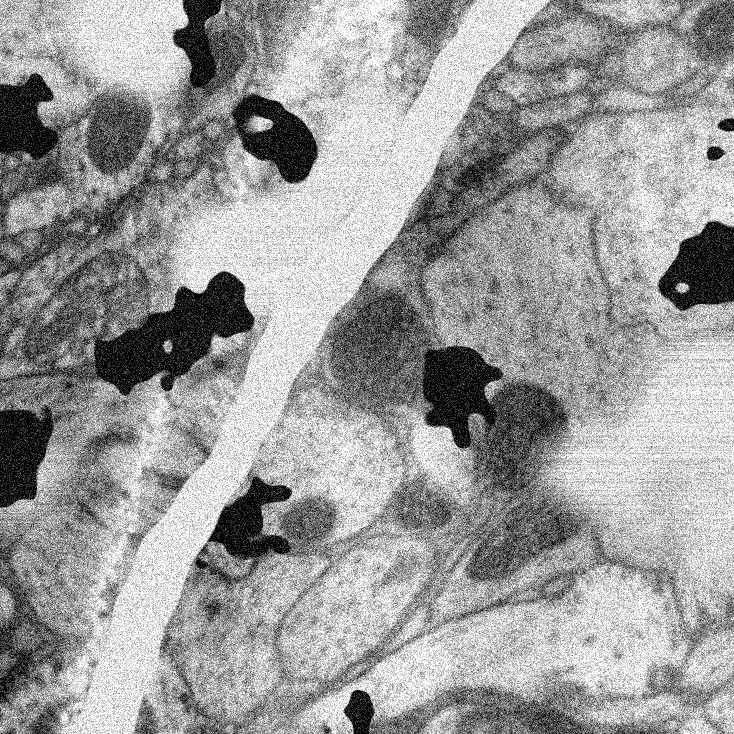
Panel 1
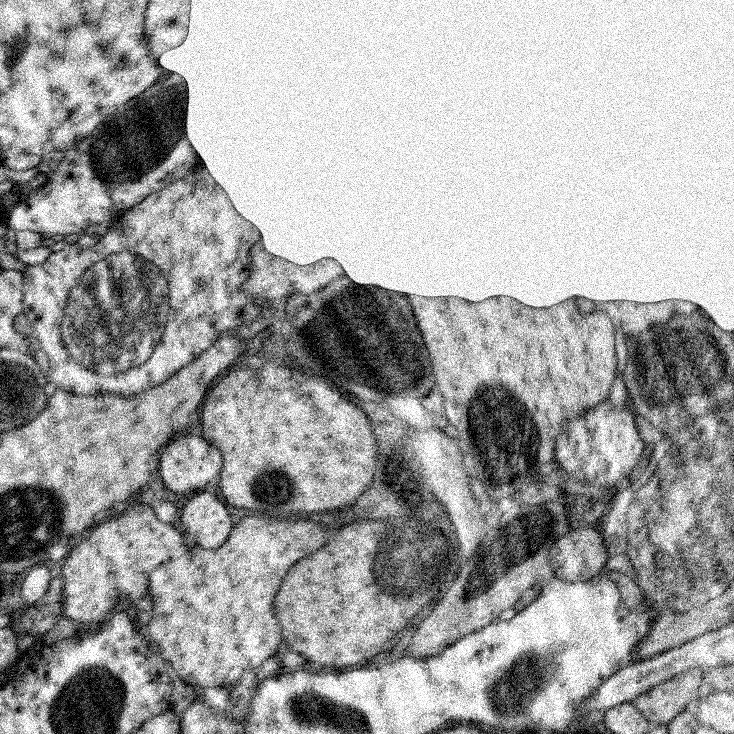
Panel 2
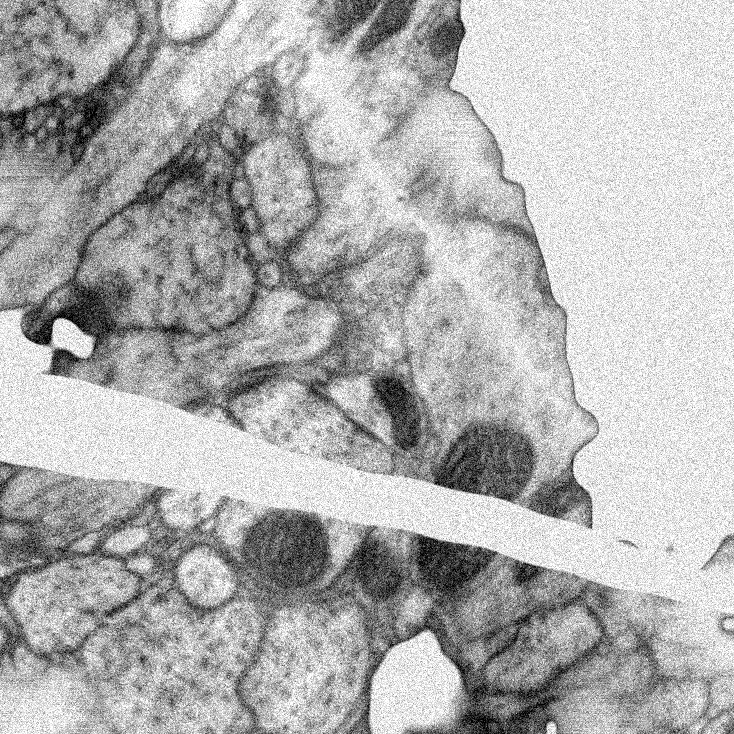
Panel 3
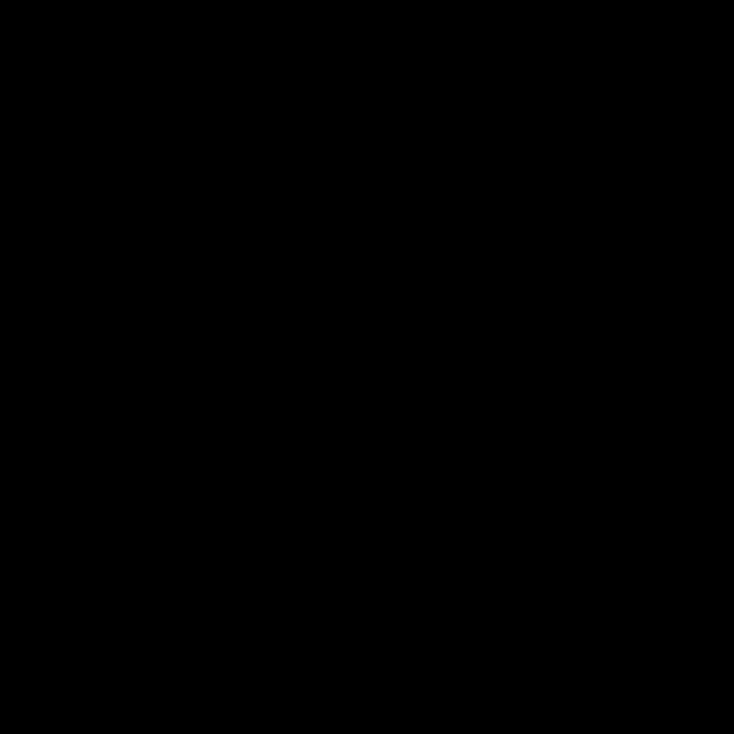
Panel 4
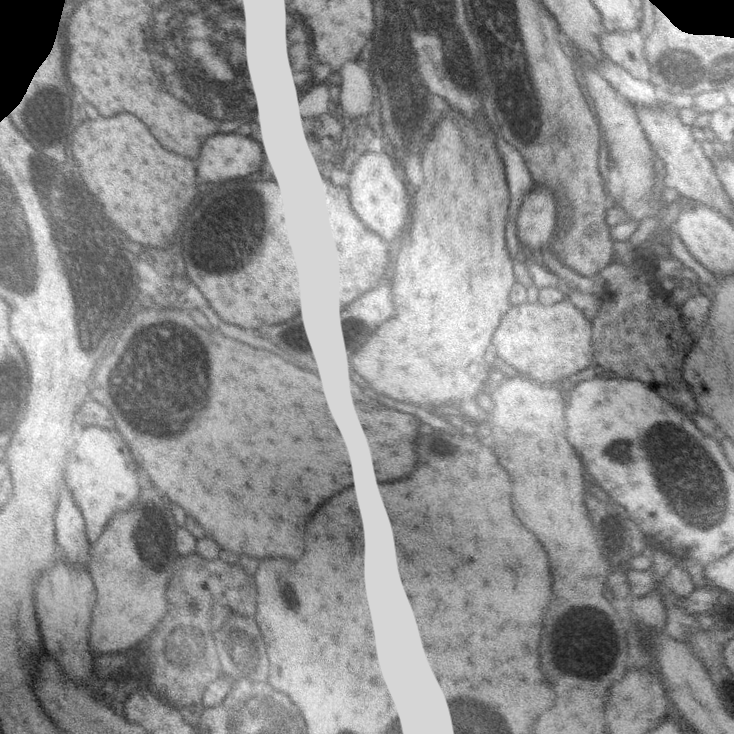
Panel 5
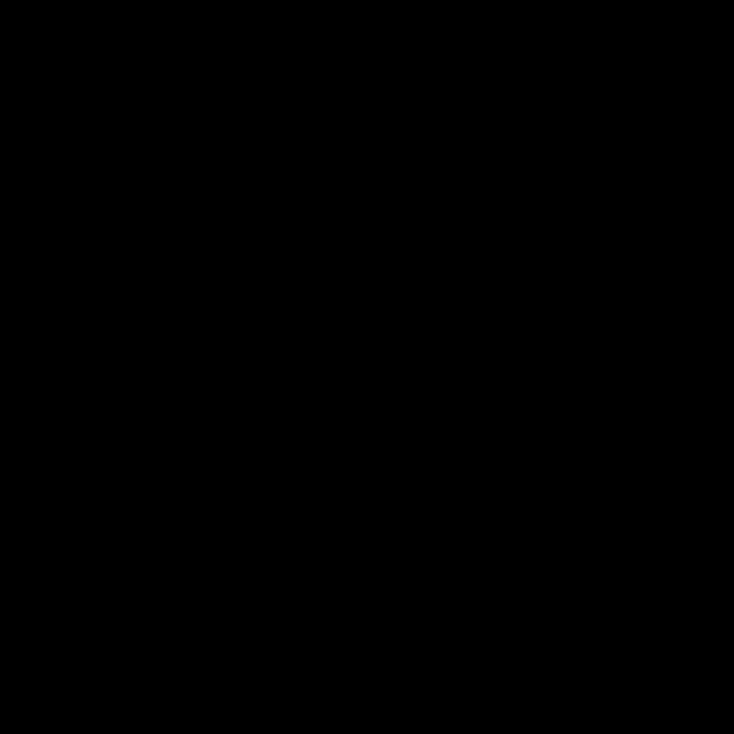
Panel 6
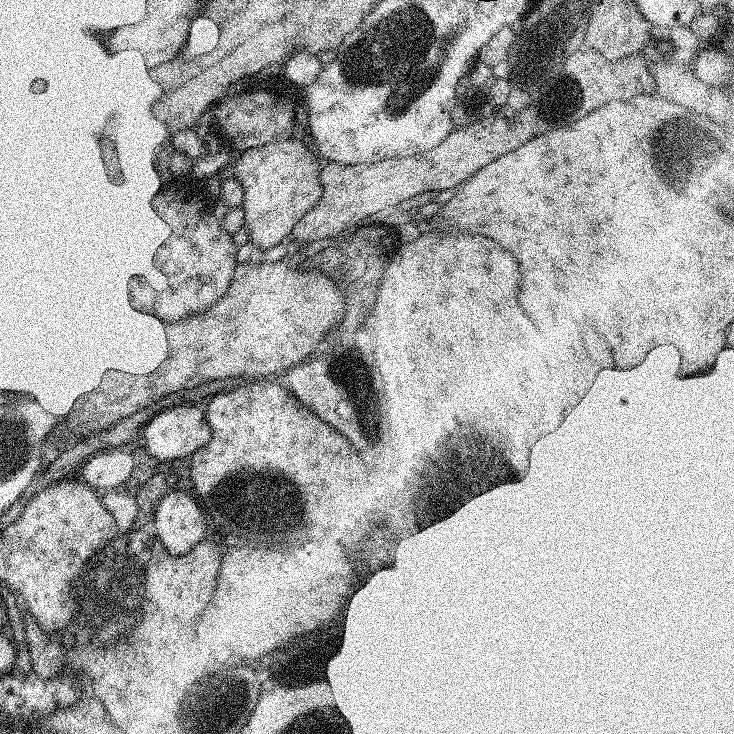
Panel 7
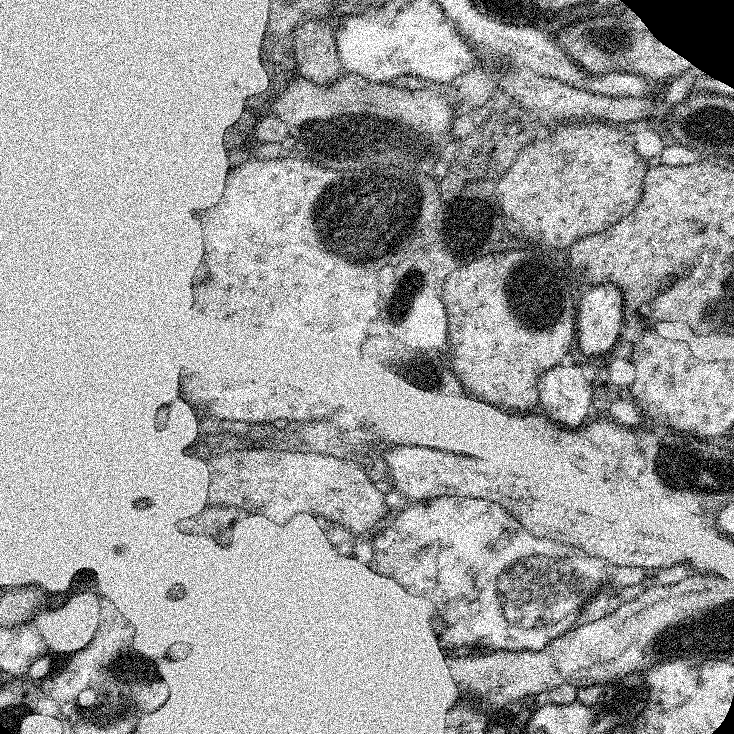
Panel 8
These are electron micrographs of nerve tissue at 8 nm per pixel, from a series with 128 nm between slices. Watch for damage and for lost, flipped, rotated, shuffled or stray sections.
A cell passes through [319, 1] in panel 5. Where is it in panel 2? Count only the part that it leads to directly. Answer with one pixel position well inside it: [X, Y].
[113, 563]

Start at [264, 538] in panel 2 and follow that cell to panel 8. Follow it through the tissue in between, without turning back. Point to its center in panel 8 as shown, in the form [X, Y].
[688, 219]

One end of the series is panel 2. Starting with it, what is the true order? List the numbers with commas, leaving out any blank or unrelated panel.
2, 1, 8, 3, 7, 5

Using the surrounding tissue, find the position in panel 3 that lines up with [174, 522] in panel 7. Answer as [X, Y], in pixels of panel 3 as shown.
[197, 582]

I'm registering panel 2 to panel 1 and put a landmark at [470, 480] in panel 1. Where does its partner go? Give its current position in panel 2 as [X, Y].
[452, 486]

